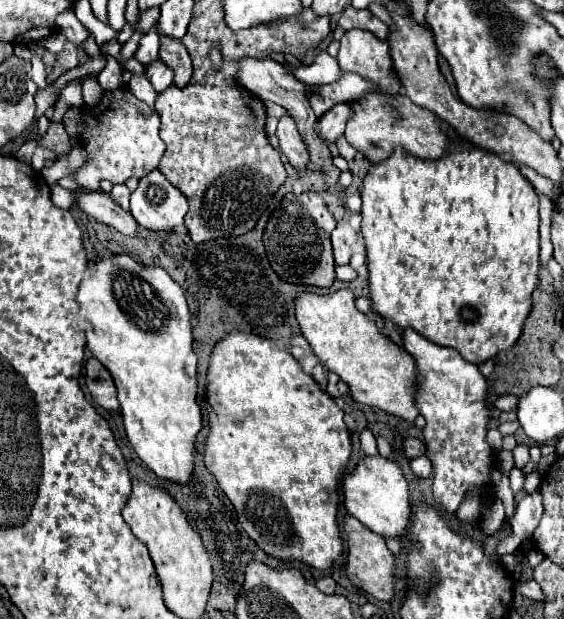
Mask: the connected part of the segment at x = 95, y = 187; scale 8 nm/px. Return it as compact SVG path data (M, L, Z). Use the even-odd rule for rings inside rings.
M129 89L111 91L109 99L97 107L83 107L83 121L87 127L81 137L81 145L89 153L89 161L73 177L87 191L99 191L101 179L125 183L129 177L141 179L157 169L159 159L165 153L165 143L159 137L159 115Z

